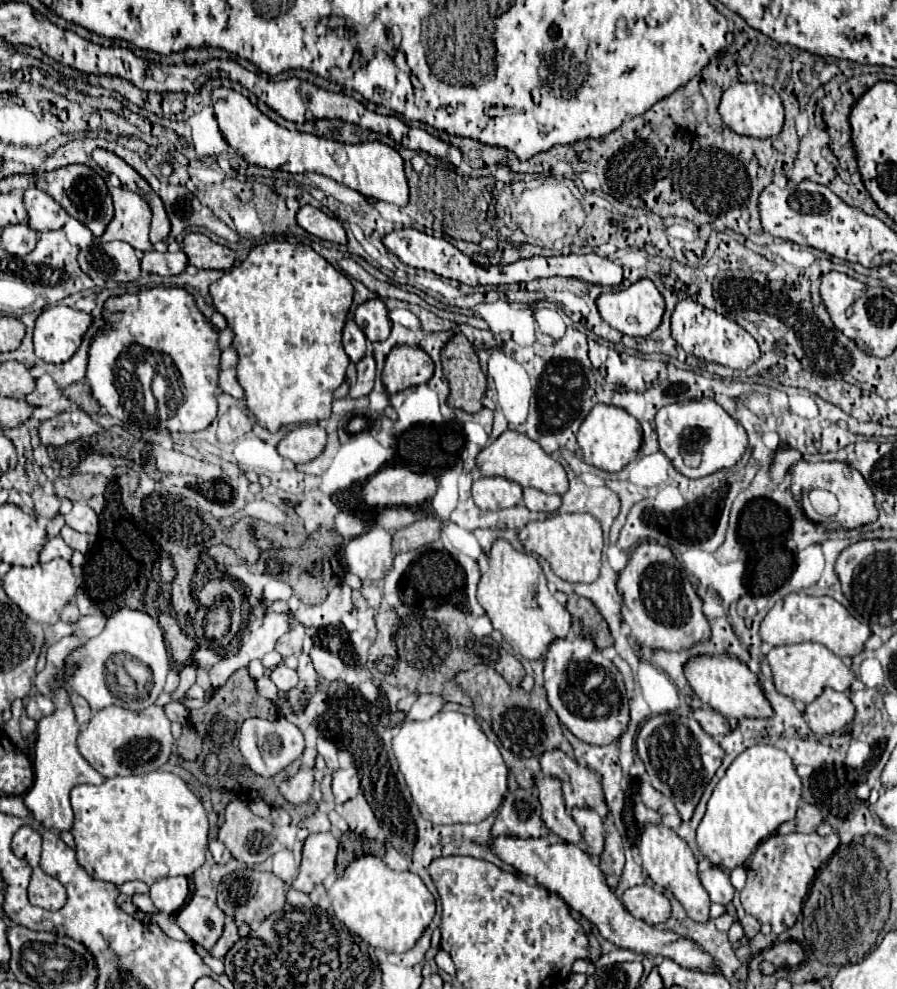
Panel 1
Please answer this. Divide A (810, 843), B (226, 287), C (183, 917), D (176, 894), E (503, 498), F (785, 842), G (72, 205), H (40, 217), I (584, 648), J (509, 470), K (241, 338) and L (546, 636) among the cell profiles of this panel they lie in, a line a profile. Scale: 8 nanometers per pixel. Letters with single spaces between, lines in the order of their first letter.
A F
B K
C
D
E
G
H
I
J
L

